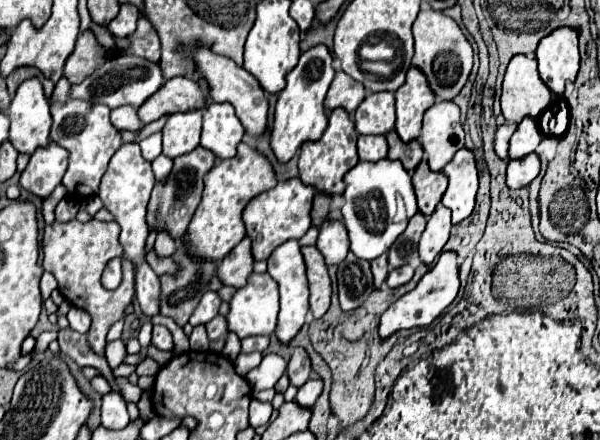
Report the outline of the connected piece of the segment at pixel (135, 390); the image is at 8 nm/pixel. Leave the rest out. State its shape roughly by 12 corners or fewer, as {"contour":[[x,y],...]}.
{"contour":[[125,377],[115,379],[127,403],[141,399],[141,389]]}

